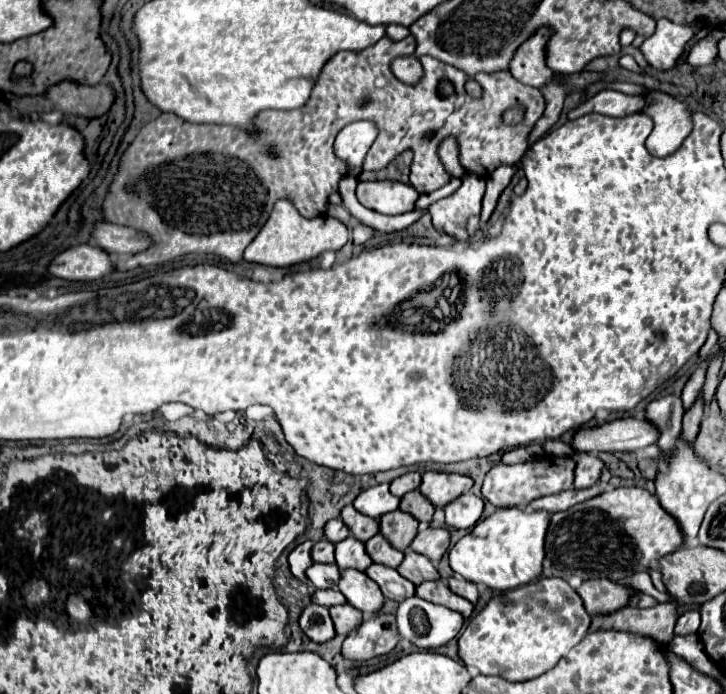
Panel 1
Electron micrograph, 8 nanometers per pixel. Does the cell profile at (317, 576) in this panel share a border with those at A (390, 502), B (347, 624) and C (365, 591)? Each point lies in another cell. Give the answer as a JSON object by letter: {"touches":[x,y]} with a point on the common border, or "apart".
{"A":"apart","B":"apart","C":{"touches":[339,578]}}

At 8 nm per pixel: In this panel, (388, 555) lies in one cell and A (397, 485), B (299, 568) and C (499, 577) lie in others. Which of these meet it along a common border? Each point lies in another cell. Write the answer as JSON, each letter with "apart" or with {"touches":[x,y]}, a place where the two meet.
{"A":"apart","B":"apart","C":"apart"}

